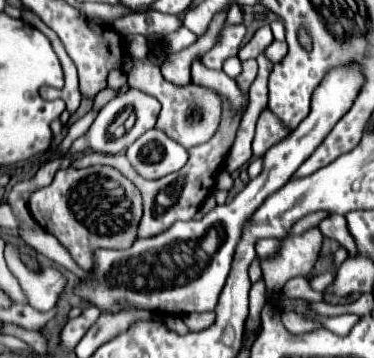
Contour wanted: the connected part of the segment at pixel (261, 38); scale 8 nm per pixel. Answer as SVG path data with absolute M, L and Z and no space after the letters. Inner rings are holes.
M262 25L262 27L254 33L254 37L240 49L238 57L240 57L242 61L246 61L246 59L256 59L272 41L274 41L274 37L272 37L272 31L270 31L270 25Z

